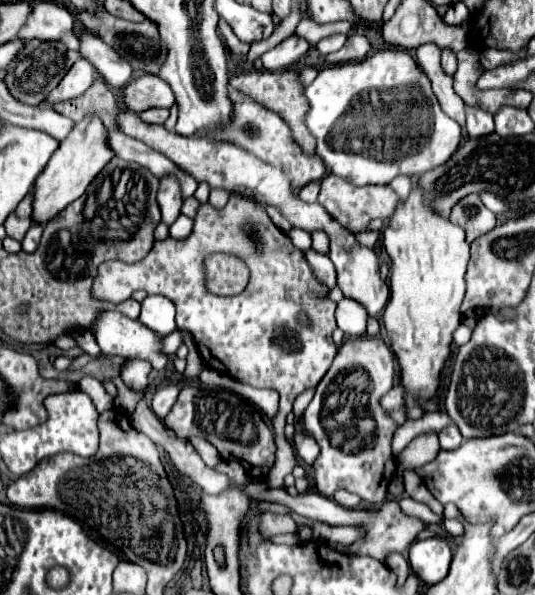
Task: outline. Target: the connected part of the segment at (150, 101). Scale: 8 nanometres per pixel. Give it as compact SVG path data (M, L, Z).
M141 74L123 88L123 100L125 106L137 114L149 108L171 108L175 102L175 96L163 78L155 74Z

